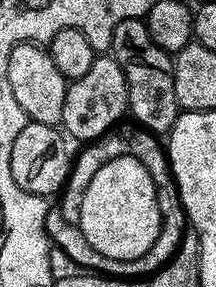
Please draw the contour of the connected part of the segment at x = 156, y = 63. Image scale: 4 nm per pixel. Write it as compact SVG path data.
M143 18L123 19L114 29L110 55L111 58L118 61L118 65L124 70L126 85L128 86L128 111L130 115L136 118L133 120L146 131L153 133L171 131L174 121L180 116L182 110L174 93L174 69L172 68L174 59L169 52L164 51L158 45L154 45L154 41L148 32L147 22Z

